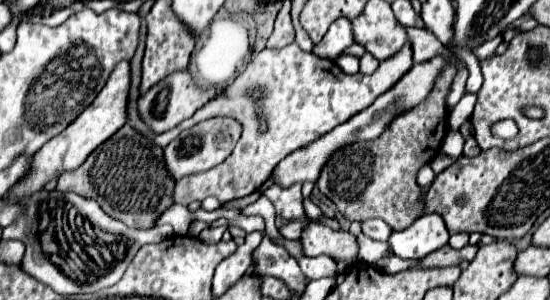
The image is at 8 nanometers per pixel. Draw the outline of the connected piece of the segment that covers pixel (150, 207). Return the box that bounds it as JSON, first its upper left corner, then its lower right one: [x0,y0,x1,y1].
[57,124,175,228]

